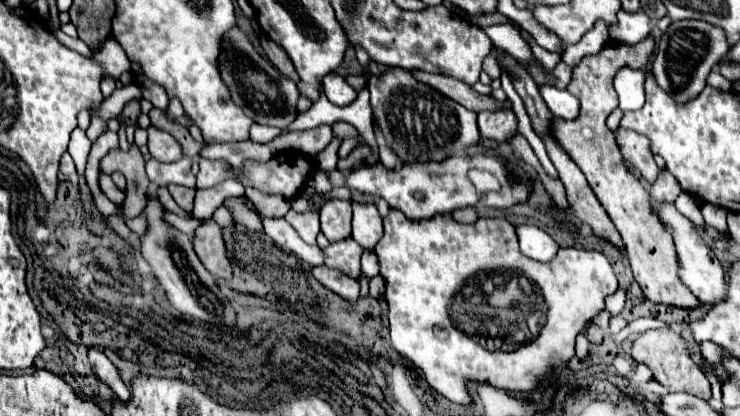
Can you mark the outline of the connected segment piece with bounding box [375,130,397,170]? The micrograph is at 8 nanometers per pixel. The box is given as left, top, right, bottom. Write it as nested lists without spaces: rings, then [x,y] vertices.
[[[375,130],[375,138],[377,138],[377,144],[379,144],[379,154],[381,154],[381,164],[389,170],[393,170],[397,166],[397,158],[395,154],[391,154],[391,148],[385,144],[385,138],[381,134],[381,130]]]

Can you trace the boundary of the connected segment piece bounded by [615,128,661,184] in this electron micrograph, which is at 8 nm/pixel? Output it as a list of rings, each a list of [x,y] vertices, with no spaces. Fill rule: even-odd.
[[[617,130],[615,139],[625,160],[629,160],[651,184],[657,180],[661,168],[657,166],[651,154],[649,139],[633,130]]]

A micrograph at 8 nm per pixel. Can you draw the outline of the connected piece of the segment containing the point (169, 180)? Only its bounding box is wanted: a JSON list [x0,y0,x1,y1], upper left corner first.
[147,158,195,188]

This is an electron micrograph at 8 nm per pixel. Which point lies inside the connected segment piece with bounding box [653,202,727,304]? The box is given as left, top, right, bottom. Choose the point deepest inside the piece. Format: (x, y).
(700, 270)

